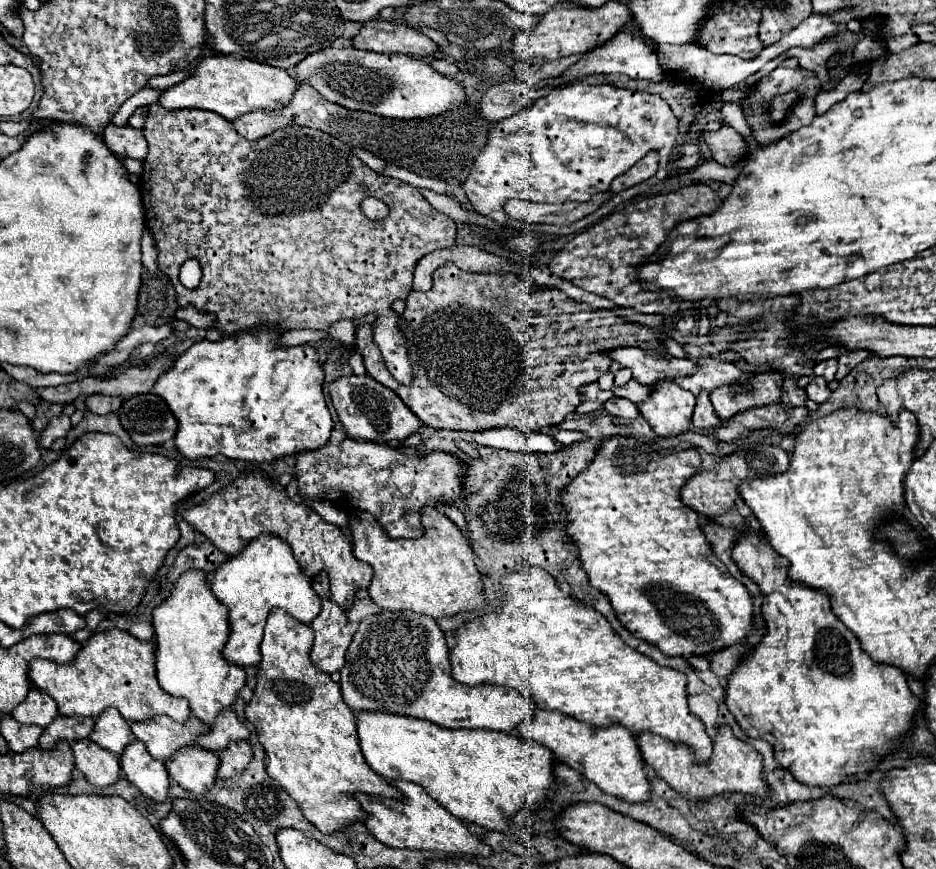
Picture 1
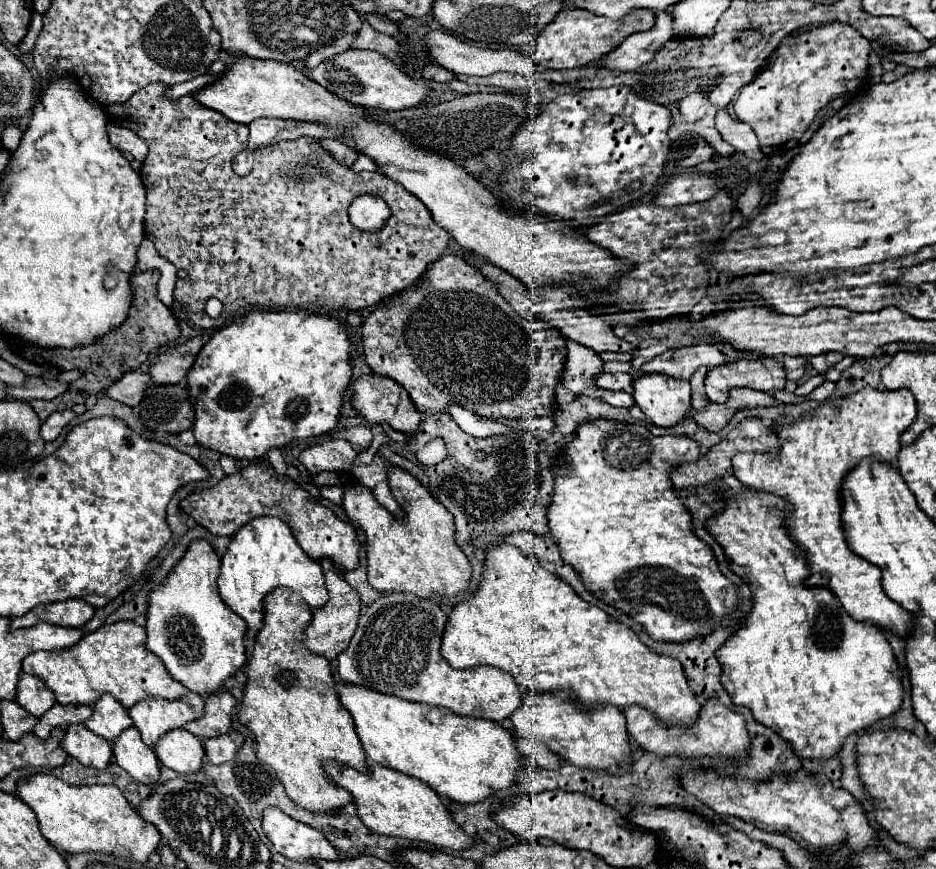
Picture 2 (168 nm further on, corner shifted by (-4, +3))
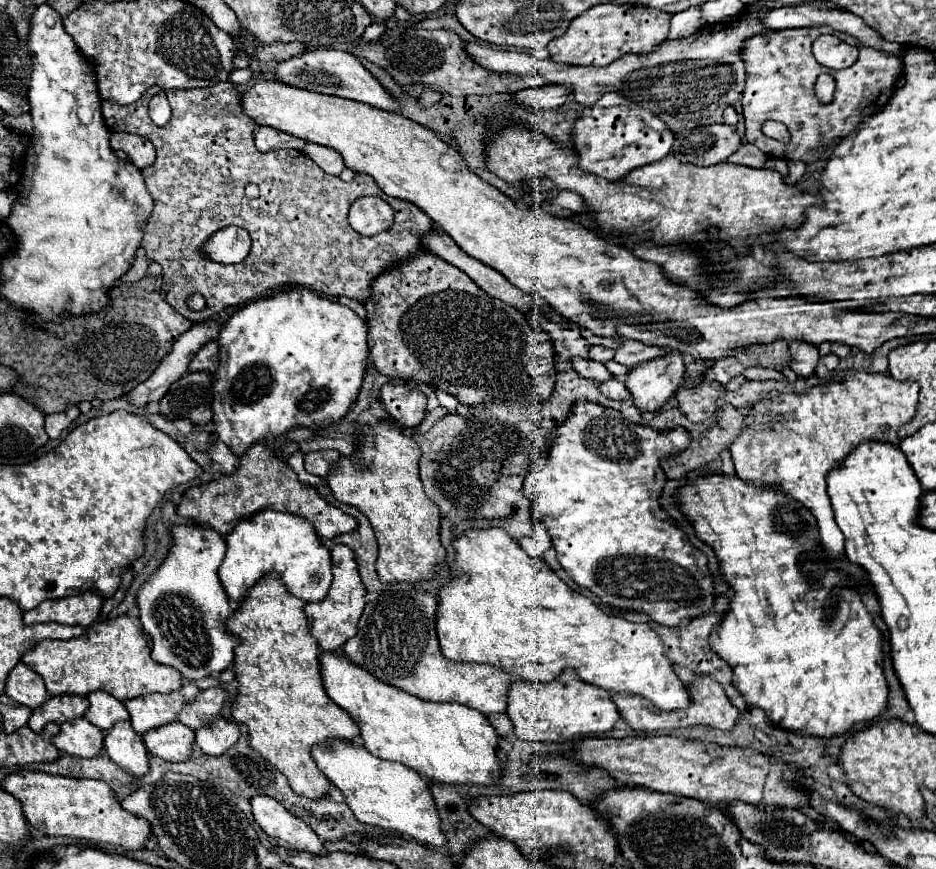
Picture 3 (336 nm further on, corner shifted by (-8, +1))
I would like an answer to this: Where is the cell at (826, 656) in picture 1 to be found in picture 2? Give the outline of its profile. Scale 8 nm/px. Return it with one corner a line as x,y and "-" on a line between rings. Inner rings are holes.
729,489
725,495
725,501
727,501
727,507
717,513
709,523
709,531
713,533
713,537
719,541
719,545
723,547
725,551
725,557
729,559
731,563
731,569
735,575
743,577
749,587
751,587
751,593
753,593
753,611
751,615
743,621
743,627
725,643
721,645
721,649
717,649
717,659
719,663
723,665
723,673
721,673
721,683
725,687
725,691
731,695
731,701
735,705
743,705
747,707
755,721
759,721
761,725
765,727
771,727
775,729
789,745
791,749
795,749
795,755
799,759
811,759
811,761
827,761
835,755
839,755
839,749
843,745
843,741
857,733
859,729
865,729
873,723
877,723
879,719
887,719
891,715
895,715
899,709
901,709
901,701
903,701
903,683
901,683
901,677
897,673
901,673
897,661
895,661
895,655
893,655
893,649
887,641
887,637
883,633
879,633
879,629
873,625
873,623
859,623
855,619
851,619
847,615
847,611
843,609
841,601
835,597
835,593
827,591
827,589
821,589
821,587
805,587
803,585
803,579
809,575
809,569
805,565
805,553
789,539
789,533
785,529
785,523
783,523
783,511
787,509
787,503
775,495
769,495
769,493
761,493
761,491
753,491
753,489

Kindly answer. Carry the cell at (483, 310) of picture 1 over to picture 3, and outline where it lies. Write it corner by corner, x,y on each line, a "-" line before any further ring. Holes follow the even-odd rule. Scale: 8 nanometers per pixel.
419,251
375,277
371,297
363,305
367,309
371,359
383,375
429,383
455,395
467,407
495,399
511,401
527,389
535,389
541,399
547,399
555,387
555,375
543,375
555,373
555,355
549,339
545,337
545,343
537,343
541,339
539,329
529,331
525,313
489,297
461,269
435,257
431,251

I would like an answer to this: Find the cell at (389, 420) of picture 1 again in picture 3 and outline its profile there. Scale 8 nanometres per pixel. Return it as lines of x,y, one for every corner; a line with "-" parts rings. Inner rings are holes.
387,383
381,389
381,401
391,419
401,427
417,427
425,417
427,395
411,383

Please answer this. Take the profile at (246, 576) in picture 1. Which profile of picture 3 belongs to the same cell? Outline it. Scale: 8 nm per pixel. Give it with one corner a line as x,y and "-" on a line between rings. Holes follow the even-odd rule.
265,509
241,519
227,535
227,553
217,575
229,599
239,603
247,589
273,569
281,575
291,595
303,601
321,601
331,587
331,555
327,545
321,543
315,527
299,515

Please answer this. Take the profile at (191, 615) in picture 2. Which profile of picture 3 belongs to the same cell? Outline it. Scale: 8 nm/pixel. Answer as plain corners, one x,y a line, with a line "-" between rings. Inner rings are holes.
175,525
169,529
169,533
171,533
171,551
167,553
167,559
155,573
149,575
149,579
137,591
139,619
143,623
143,629
153,639
151,657
157,663
175,667
185,679
195,681
227,669
235,657
233,649
239,645
239,639
225,631
225,621
227,617
233,615
233,607
217,577
217,569
225,557
225,539
215,529
197,525
193,527

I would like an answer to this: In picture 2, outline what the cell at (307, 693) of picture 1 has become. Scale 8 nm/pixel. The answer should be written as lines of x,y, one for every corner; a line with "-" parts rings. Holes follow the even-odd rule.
275,589
265,597
265,621
261,631
257,633
253,645
253,657
247,663
247,687
239,709
239,721
253,731
257,741
259,761
269,761
279,781
283,783
287,795
301,809
311,813
333,813
345,807
347,803
353,803
353,797
339,785
329,785
331,777
327,777
323,763
331,759
363,773
371,773
371,771
365,761
365,751
361,747
361,741
355,733
353,717
341,705
339,695
333,689
335,679
331,673
331,663
325,661
325,657
317,657
315,653
311,653
303,645
303,641
299,641
309,621
311,621
311,609
295,591

